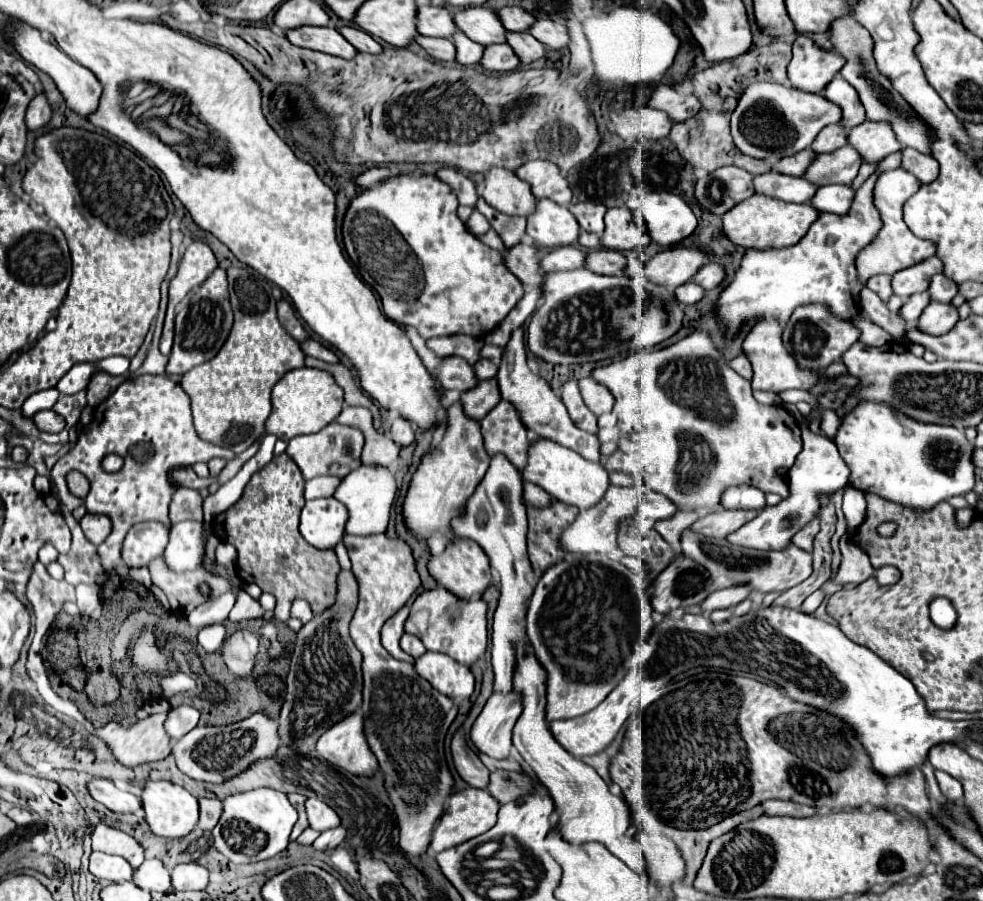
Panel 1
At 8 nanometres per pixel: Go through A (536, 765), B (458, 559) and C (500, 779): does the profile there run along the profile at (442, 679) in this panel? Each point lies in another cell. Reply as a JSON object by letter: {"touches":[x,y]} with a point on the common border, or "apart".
{"A":"apart","B":"apart","C":"apart"}

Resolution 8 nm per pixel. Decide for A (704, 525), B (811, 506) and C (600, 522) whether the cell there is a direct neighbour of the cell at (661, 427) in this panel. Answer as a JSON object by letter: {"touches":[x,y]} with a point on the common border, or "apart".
{"A":{"touches":[712,511]},"B":{"touches":[801,436]},"C":{"touches":[636,491]}}

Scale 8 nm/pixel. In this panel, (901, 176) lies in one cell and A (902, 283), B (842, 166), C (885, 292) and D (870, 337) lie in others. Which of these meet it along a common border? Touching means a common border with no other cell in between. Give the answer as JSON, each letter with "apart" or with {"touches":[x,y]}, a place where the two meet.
{"A":{"touches":[914,264]},"B":"apart","C":{"touches":[876,274]},"D":{"touches":[880,219]}}

